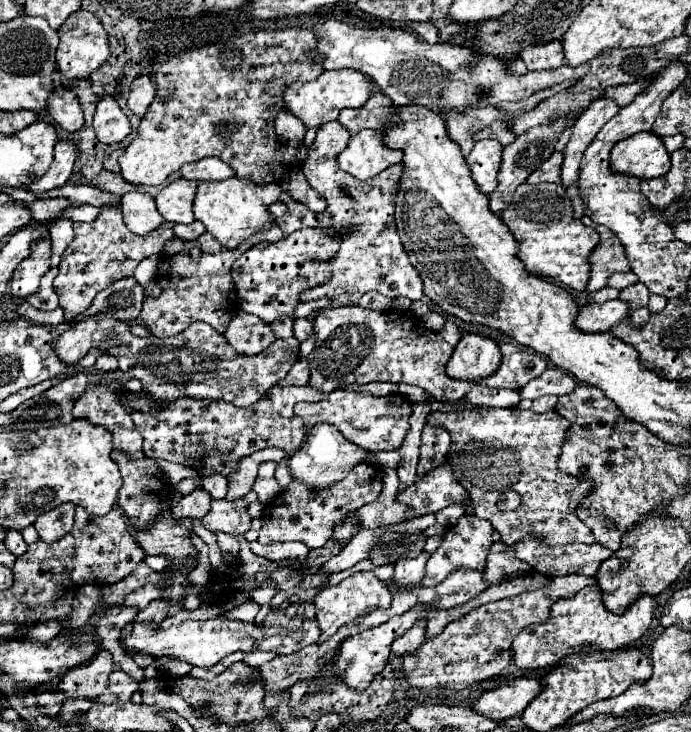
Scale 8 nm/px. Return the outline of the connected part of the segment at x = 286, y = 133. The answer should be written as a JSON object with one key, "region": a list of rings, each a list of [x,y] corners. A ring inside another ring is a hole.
{"region":[[[282,110],[276,116],[276,134],[282,140],[286,140],[290,146],[298,146],[298,142],[304,140],[306,126],[304,126],[304,122],[300,122],[300,118],[290,114],[288,110]]]}

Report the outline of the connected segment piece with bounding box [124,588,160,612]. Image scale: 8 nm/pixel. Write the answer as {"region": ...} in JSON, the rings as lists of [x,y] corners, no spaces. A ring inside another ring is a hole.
{"region":[[[142,588],[142,590],[132,592],[132,594],[126,598],[124,604],[128,604],[130,608],[136,608],[136,610],[140,612],[140,610],[144,610],[144,608],[146,608],[152,600],[156,600],[156,598],[160,598],[158,588]]]}

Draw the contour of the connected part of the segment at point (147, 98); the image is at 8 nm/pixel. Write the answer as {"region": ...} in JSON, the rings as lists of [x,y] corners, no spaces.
{"region":[[[138,76],[132,82],[132,90],[130,90],[130,96],[128,96],[128,108],[138,118],[144,118],[144,112],[146,112],[148,104],[152,102],[152,98],[154,98],[154,84],[150,82],[148,76]]]}

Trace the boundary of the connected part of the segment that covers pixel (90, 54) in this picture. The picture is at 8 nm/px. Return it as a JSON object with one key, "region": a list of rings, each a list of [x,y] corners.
{"region":[[[86,10],[72,12],[68,20],[60,26],[58,34],[60,34],[60,44],[56,50],[56,64],[60,74],[66,78],[88,78],[96,68],[100,68],[110,58],[108,34],[102,28],[100,20]]]}

